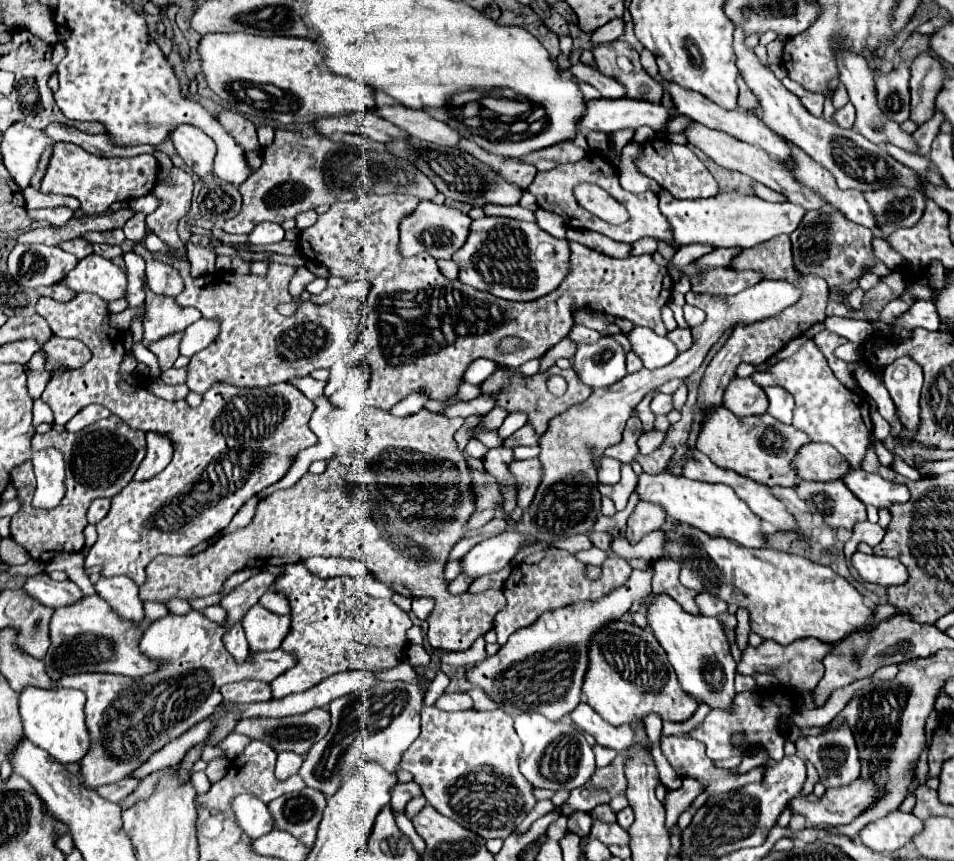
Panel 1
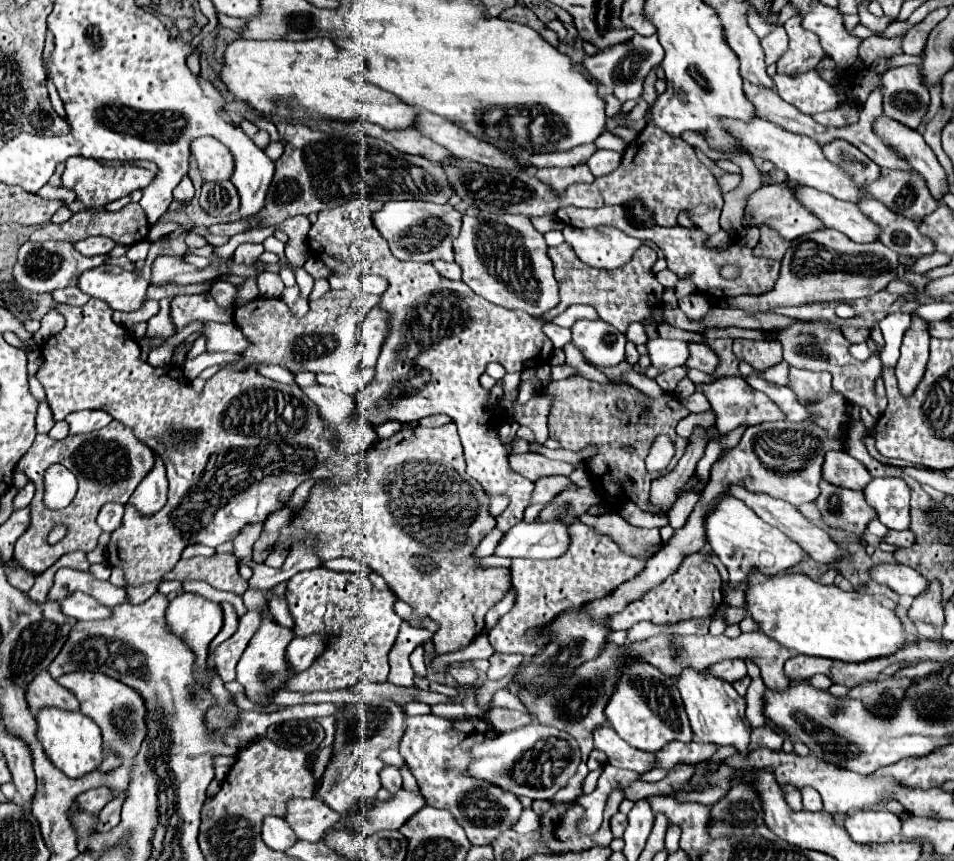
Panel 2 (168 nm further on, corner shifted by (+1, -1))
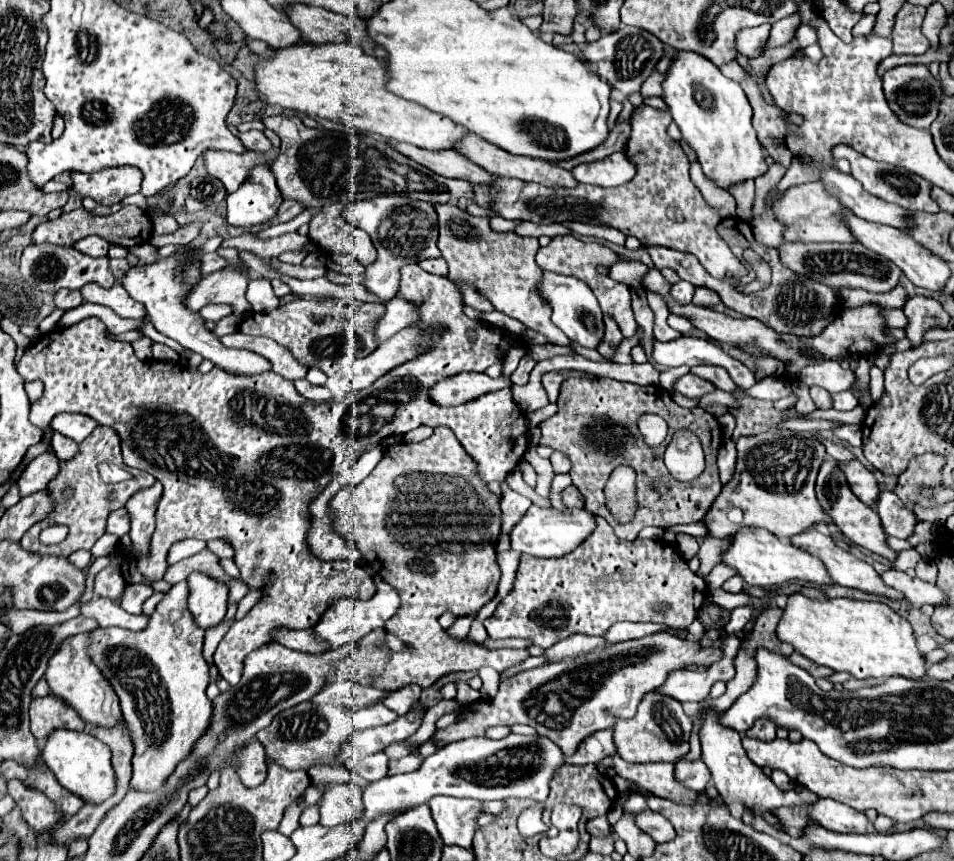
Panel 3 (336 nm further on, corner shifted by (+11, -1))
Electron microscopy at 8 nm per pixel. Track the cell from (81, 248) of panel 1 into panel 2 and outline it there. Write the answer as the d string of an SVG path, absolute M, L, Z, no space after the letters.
M93 236L93 238L77 242L75 248L85 256L97 256L97 254L109 254L115 248L115 242L105 236Z

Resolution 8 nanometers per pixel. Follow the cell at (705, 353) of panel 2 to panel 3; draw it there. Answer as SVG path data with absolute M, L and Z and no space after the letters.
M701 364L701 366L691 368L691 372L693 372L695 376L699 376L699 378L705 378L705 380L713 382L719 390L731 392L731 390L735 390L735 388L737 388L737 386L735 386L735 382L729 378L727 370L725 370L725 368L721 368L721 366L705 366L705 364Z

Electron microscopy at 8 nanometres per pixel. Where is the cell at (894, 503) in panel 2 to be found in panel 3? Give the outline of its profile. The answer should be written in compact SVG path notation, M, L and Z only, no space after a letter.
M883 490L877 496L877 504L875 510L881 518L881 526L889 536L895 538L907 538L913 532L913 526L917 524L915 516L903 506L903 502L899 500L897 494Z

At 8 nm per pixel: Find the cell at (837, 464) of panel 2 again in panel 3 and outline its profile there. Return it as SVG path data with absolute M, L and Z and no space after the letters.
M849 460L849 462L837 462L839 470L845 474L849 488L853 488L853 494L865 502L867 506L873 506L879 494L877 480L871 470L867 470L859 460Z

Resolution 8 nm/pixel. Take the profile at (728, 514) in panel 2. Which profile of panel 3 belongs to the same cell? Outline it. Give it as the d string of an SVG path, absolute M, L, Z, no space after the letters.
M745 526L729 538L729 546L721 554L721 562L725 566L735 568L737 574L743 576L743 580L749 586L769 588L769 586L787 584L791 580L813 582L819 586L831 584L831 578L825 572L825 566L817 558L809 556L801 548L795 548L795 546L779 540L775 534L769 534L769 530L761 530L761 528L753 528L753 526Z

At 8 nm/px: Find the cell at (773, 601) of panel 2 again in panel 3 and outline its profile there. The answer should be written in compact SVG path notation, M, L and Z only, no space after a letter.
M793 592L787 596L787 606L777 624L777 638L791 644L795 652L815 664L829 666L835 672L849 672L855 678L925 676L925 660L915 646L911 624L883 602L853 598L819 602L801 592Z

